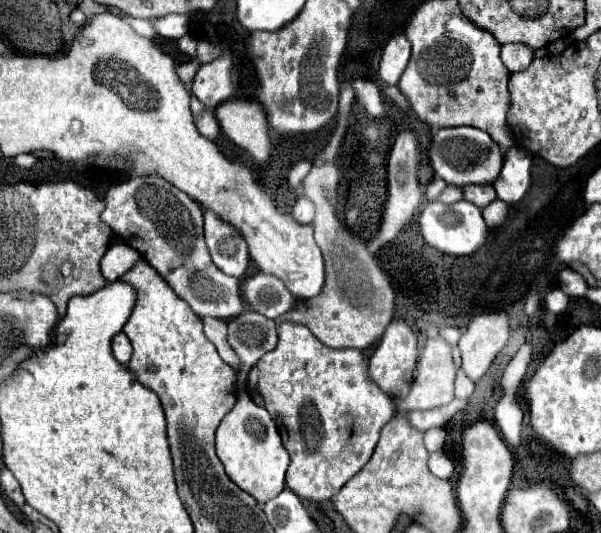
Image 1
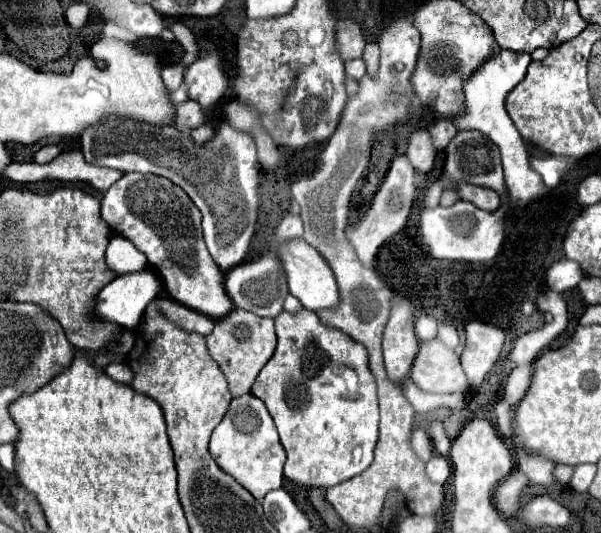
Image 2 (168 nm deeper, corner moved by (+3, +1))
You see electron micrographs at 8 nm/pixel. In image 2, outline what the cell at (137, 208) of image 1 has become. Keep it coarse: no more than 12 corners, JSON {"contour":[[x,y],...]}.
{"contour":[[124,173],[102,219],[172,299],[224,317],[232,301],[200,211],[160,175]]}

